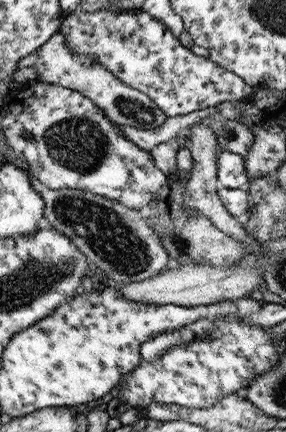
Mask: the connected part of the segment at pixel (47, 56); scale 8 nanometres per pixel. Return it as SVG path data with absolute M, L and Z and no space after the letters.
M62 31L55 34L46 44L43 44L38 51L38 59L34 62L34 70L38 79L44 83L58 84L64 87L71 87L72 90L80 91L87 95L112 123L131 126L140 131L158 129L167 120L162 108L143 92L120 82L109 70L95 60L92 55L73 53L66 44Z

